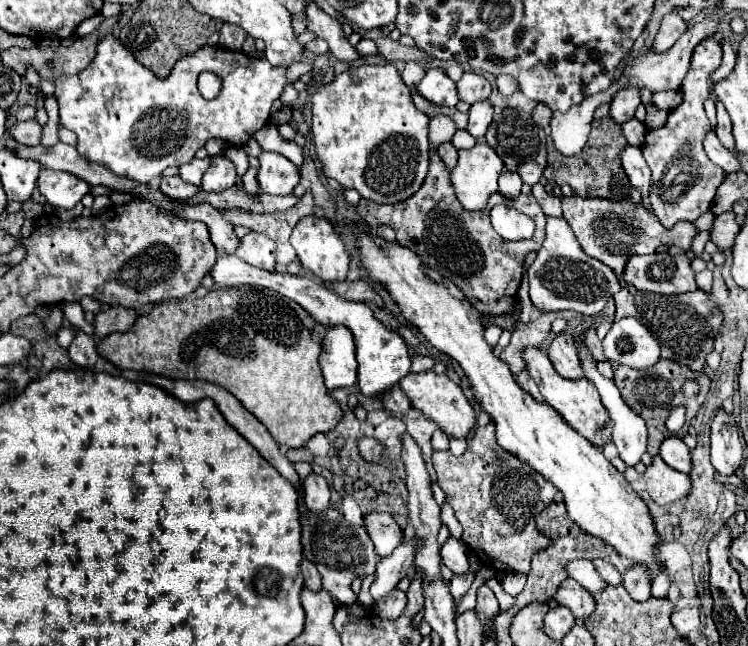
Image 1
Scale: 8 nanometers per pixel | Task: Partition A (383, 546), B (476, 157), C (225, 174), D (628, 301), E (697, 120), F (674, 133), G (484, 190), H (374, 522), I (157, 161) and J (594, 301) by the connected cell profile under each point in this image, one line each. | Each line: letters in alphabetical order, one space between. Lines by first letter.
A H
B G
C
D
E F
I
J

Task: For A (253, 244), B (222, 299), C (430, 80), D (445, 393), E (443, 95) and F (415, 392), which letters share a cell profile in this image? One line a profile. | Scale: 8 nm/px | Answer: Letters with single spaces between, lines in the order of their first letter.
A
B
C E
D F

